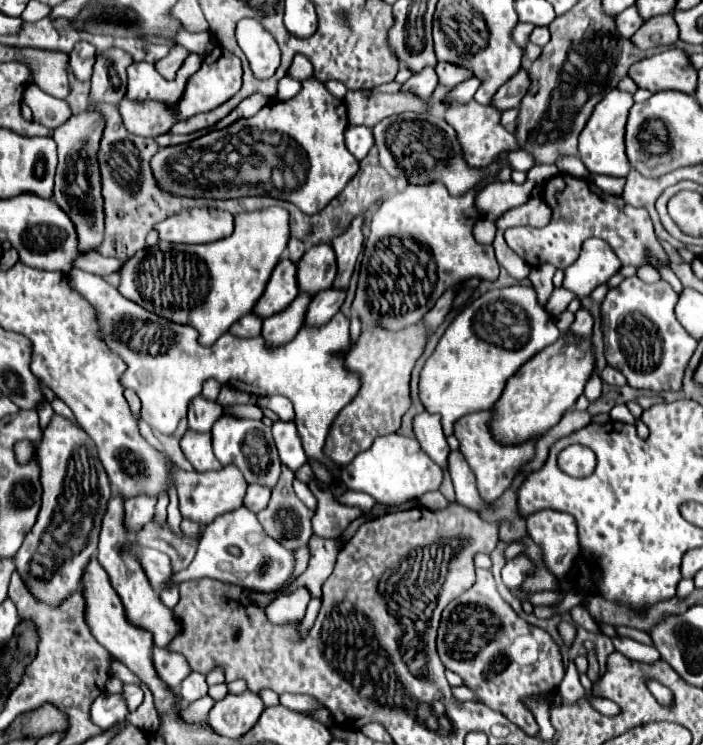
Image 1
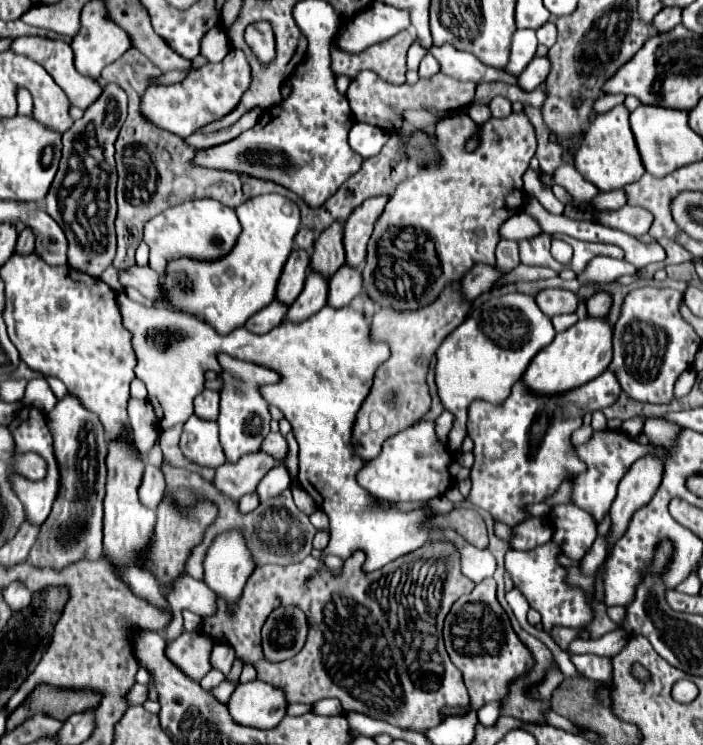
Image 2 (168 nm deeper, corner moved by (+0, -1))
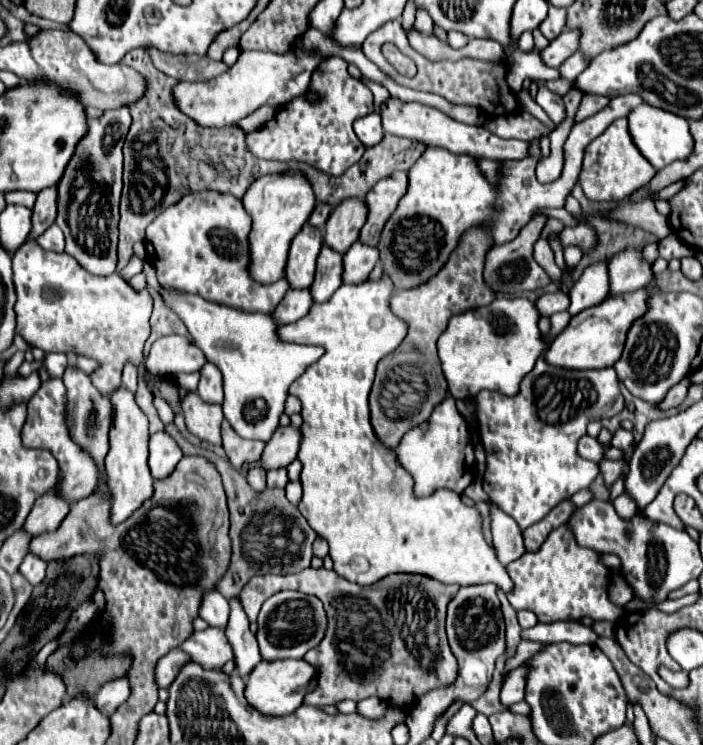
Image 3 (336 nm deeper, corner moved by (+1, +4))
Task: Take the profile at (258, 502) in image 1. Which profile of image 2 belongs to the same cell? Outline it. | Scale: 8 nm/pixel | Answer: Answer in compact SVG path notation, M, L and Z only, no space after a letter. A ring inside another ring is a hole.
M277 465L277 467L273 467L273 471L269 471L265 475L265 479L261 479L257 493L259 493L261 501L265 501L265 499L271 499L273 495L279 495L289 485L291 485L291 477L289 477L287 469L283 465Z

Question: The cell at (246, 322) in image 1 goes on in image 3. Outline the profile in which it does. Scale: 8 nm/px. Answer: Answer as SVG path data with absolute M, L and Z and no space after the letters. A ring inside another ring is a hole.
M288 290L288 294L280 300L280 306L276 306L276 312L272 312L272 318L276 318L276 324L290 324L302 318L312 306L310 290Z

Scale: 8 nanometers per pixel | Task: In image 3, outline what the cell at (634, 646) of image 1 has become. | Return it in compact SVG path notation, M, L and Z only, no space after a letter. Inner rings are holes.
M524 662L522 666L518 666L518 668L514 668L506 674L504 686L502 686L502 692L500 692L500 700L502 700L504 706L512 706L512 704L524 700L528 674L530 674L530 664L528 662Z

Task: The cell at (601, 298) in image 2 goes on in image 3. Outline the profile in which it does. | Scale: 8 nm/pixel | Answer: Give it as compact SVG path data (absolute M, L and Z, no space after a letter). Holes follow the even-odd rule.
M624 250L616 254L608 264L610 294L626 294L646 286L652 280L650 264L640 258L640 250Z

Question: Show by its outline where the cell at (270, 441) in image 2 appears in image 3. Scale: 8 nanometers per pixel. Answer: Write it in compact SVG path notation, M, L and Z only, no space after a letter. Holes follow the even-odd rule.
M222 422L222 440L224 440L224 450L226 456L230 460L230 464L240 470L240 464L244 462L252 462L260 456L260 452L264 450L264 442L260 440L244 440L240 438L228 422Z

